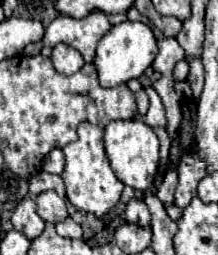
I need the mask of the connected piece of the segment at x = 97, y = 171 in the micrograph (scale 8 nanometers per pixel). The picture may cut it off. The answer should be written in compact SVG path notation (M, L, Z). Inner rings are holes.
M83 123L83 125L79 125L77 135L79 135L79 139L75 143L69 143L63 149L67 163L65 163L61 177L67 187L67 199L77 209L81 209L85 213L93 213L95 217L103 217L119 203L123 185L115 177L111 163L109 163L109 157L103 149L103 129L97 125L91 125L91 123Z

